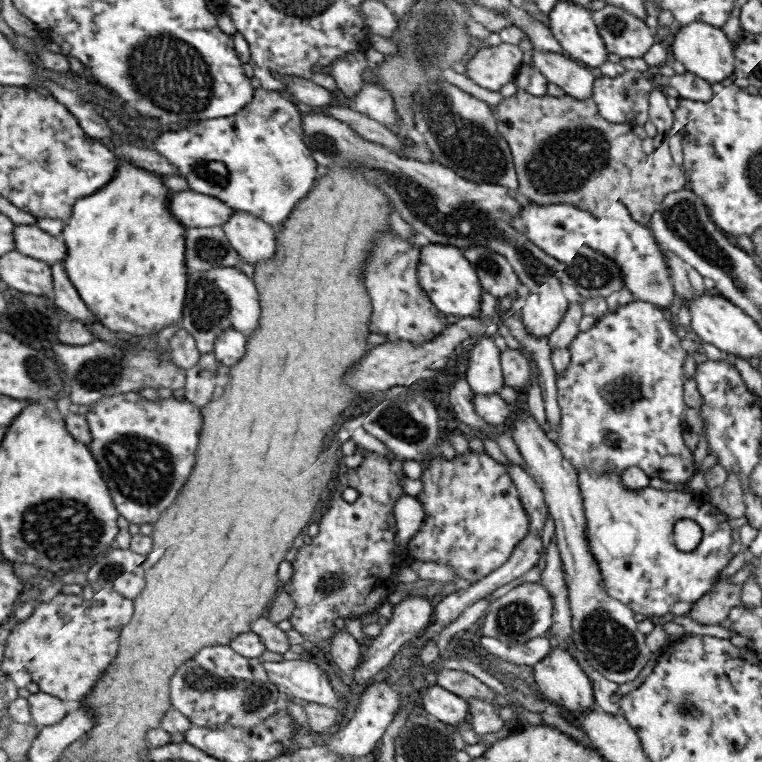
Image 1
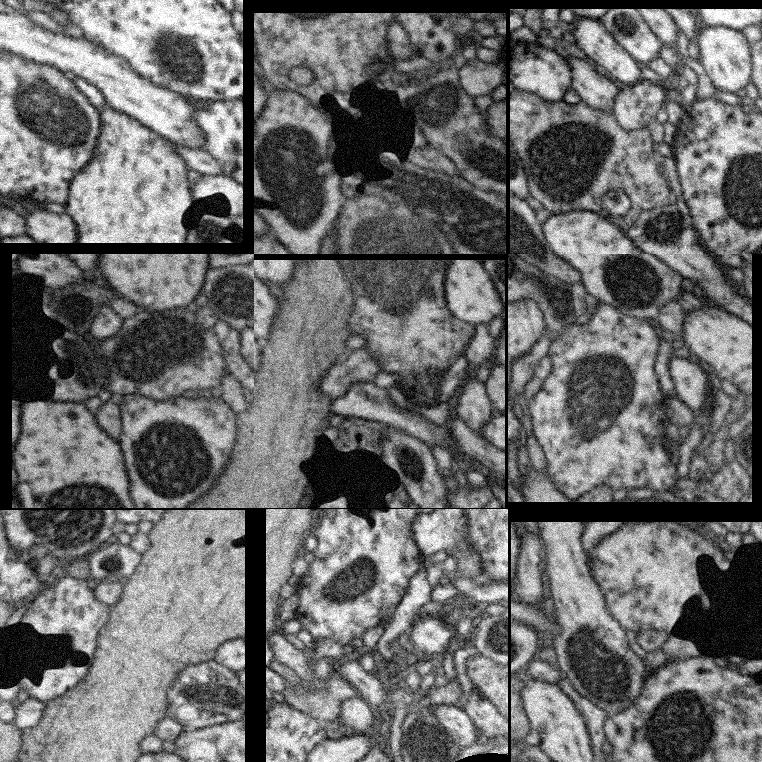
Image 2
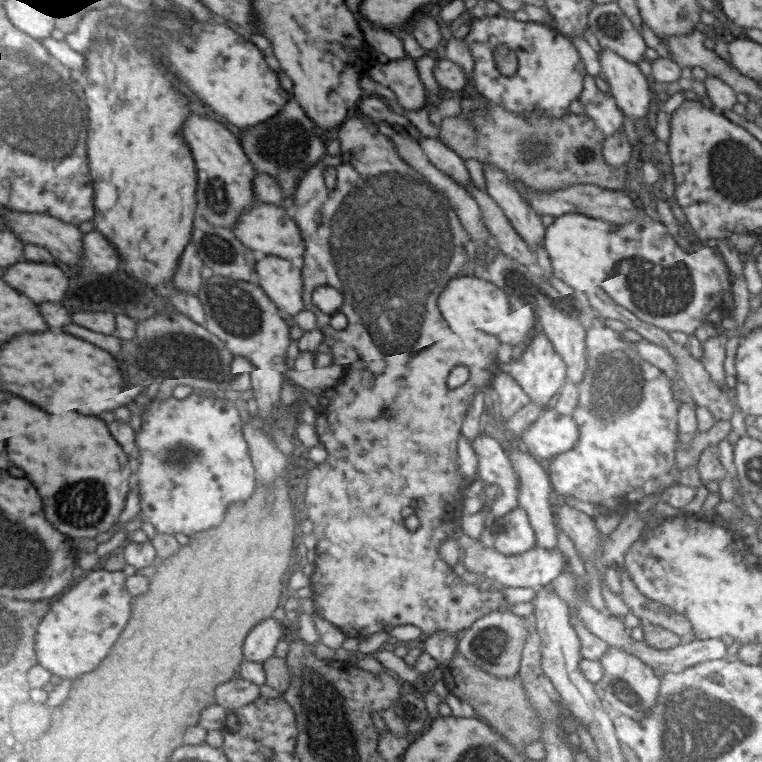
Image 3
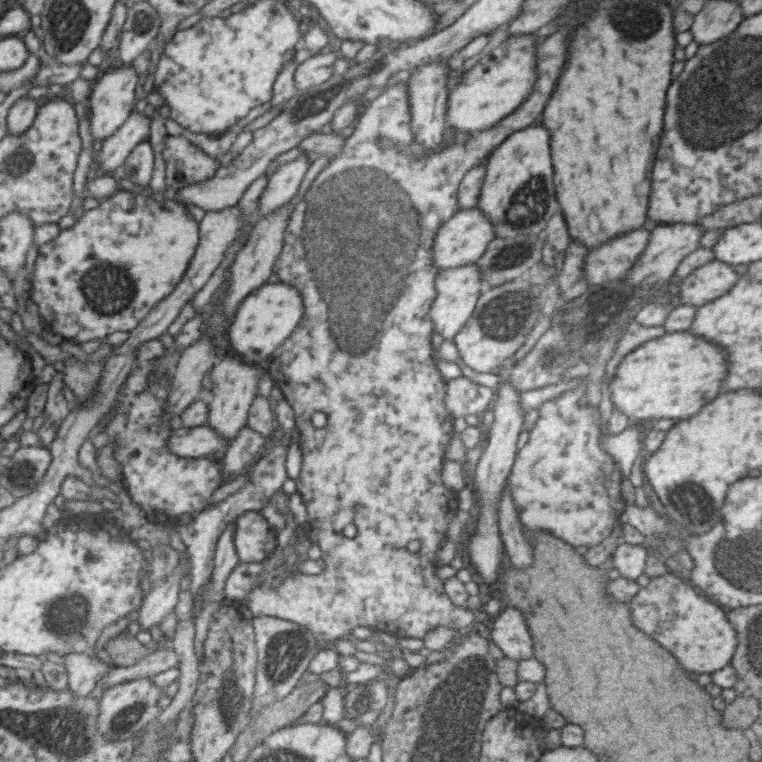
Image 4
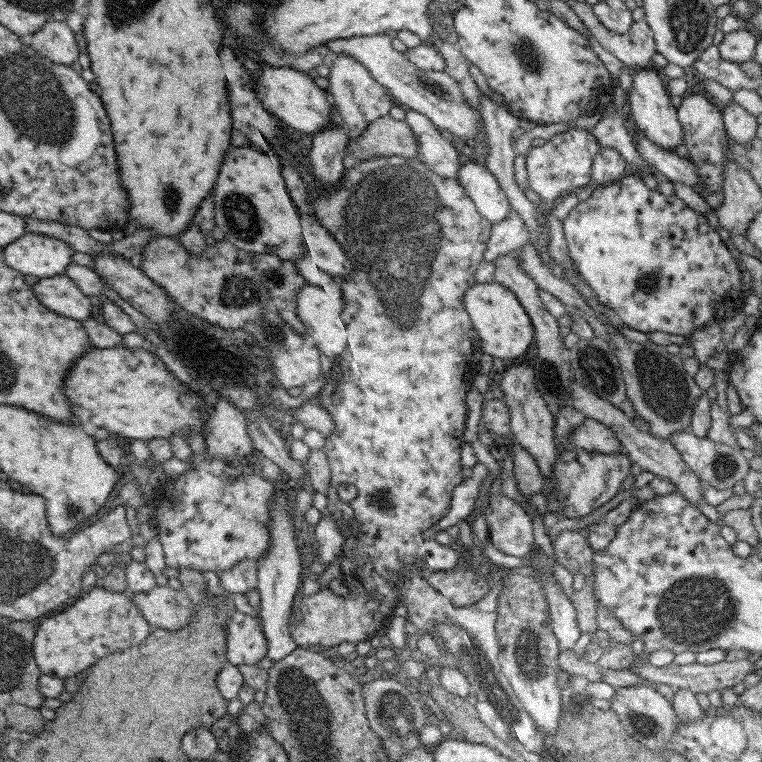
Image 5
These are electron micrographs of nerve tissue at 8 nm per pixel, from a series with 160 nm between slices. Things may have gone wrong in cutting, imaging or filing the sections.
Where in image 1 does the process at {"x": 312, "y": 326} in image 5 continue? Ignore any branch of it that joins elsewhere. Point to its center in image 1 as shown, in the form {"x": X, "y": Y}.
{"x": 252, "y": 239}

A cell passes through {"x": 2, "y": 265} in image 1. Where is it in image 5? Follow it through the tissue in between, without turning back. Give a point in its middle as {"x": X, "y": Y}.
{"x": 58, "y": 294}

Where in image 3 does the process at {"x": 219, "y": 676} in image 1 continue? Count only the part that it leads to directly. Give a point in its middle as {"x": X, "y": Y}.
{"x": 238, "y": 692}

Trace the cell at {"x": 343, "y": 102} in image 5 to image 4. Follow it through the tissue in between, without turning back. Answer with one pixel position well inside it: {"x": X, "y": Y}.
{"x": 359, "y": 247}

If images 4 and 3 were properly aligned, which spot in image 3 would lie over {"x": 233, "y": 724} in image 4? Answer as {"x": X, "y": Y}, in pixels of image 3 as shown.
{"x": 539, "y": 721}

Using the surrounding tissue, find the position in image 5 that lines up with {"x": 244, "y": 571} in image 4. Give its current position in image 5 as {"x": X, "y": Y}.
{"x": 512, "y": 560}

